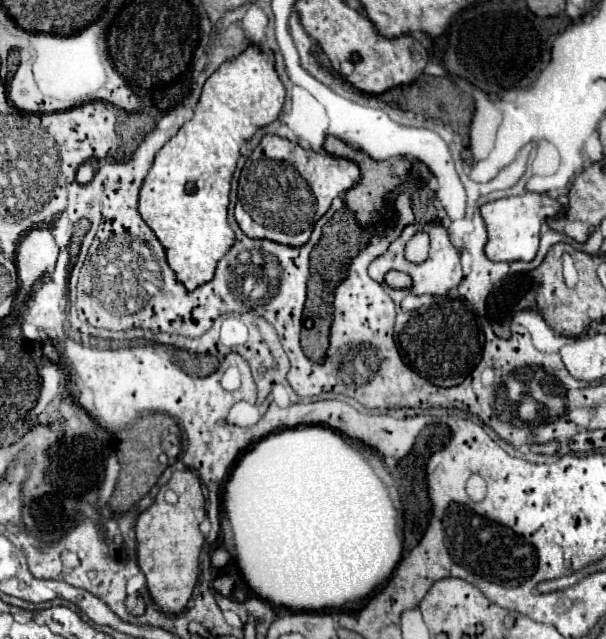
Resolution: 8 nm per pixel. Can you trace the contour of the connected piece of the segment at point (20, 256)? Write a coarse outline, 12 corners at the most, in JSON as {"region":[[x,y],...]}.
{"region":[[32,228],[16,248],[20,290],[54,268],[58,246],[48,228]]}

